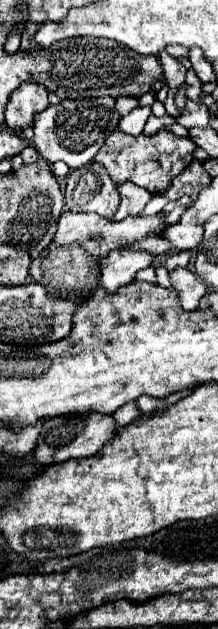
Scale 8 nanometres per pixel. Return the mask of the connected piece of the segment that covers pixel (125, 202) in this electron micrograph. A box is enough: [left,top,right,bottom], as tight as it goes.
[113,182,151,222]

